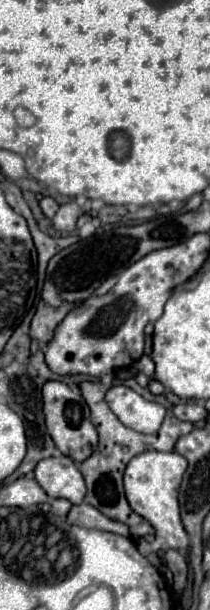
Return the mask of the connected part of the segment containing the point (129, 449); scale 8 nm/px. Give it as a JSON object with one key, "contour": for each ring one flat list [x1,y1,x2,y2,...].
{"contour":[[83,381,81,385,81,393,83,393,83,399,87,401,89,409,91,409,91,421,93,425,97,427,97,433,99,433,99,445,95,449,95,453,85,459,81,463,81,473,85,477,85,483,87,483,87,495,85,495,85,501,89,505,93,505,95,509,99,509,103,515,107,515,109,519,115,519,115,521,121,521,121,523,127,523,129,529,131,529,131,537,133,539,139,539,139,537,145,537,149,533,155,533,153,525,143,519,141,515,137,515,127,499,125,499,125,491,123,491,123,473,125,473,125,467,127,463,139,455,139,453,145,453,145,451,173,451,175,449,175,443,179,441,181,435,189,433,193,429,193,423,183,423,179,421,175,415,173,415,173,407,169,403,165,403,167,407,167,417,165,417,165,427,155,433,155,435,143,435,143,433,137,433,133,429,127,429,119,417,109,409,107,401,105,401,105,391,109,389,107,381]]}

